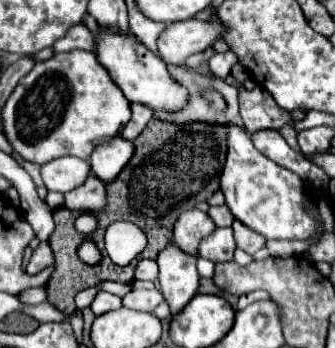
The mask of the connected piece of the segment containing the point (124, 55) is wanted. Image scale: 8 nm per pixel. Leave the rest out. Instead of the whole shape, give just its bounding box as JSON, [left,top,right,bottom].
[96,27,188,111]

